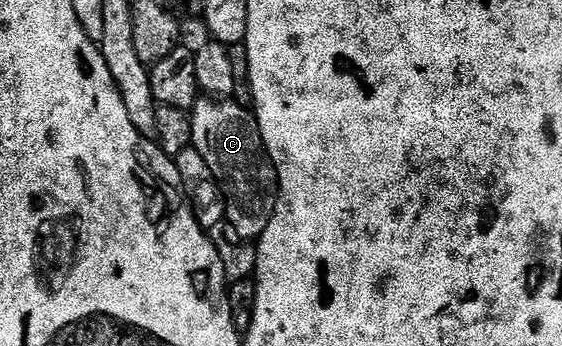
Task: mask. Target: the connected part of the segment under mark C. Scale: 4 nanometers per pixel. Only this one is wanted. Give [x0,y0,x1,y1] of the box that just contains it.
[190,98,279,242]

